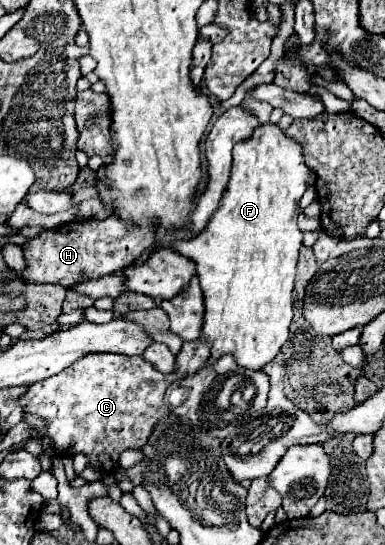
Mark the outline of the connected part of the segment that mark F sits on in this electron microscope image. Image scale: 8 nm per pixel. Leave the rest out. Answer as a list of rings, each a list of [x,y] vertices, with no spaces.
[[[265,124],[265,126],[259,126],[253,134],[253,138],[249,138],[249,142],[239,142],[235,148],[233,148],[233,168],[231,168],[231,180],[227,184],[227,190],[223,194],[223,200],[221,200],[221,206],[219,210],[213,214],[211,222],[209,222],[200,234],[195,238],[189,240],[175,240],[171,244],[171,250],[179,252],[181,256],[187,256],[191,260],[195,261],[197,274],[201,288],[203,288],[203,296],[205,296],[205,326],[201,330],[201,340],[207,340],[211,342],[211,360],[217,360],[221,354],[233,354],[237,358],[237,364],[243,366],[243,368],[249,368],[249,370],[261,370],[269,358],[277,356],[277,352],[281,350],[281,346],[287,342],[287,336],[289,336],[289,324],[291,324],[291,318],[293,318],[293,298],[291,298],[291,292],[293,292],[293,282],[295,282],[295,266],[297,266],[299,258],[299,248],[301,248],[301,230],[297,228],[297,216],[299,216],[299,200],[301,196],[305,194],[307,190],[307,180],[309,176],[309,168],[305,166],[305,160],[303,160],[303,152],[301,152],[301,144],[299,142],[293,142],[291,138],[285,136],[285,132],[281,132],[275,124]]]

